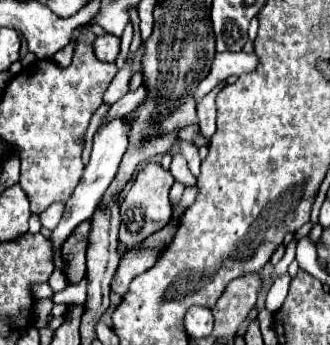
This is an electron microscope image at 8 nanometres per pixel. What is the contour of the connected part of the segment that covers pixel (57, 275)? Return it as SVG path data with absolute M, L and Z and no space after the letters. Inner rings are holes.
M55 269L53 273L51 273L51 277L49 277L49 287L53 289L53 291L63 291L65 287L67 287L67 279L63 277L63 273L59 271L59 269Z

